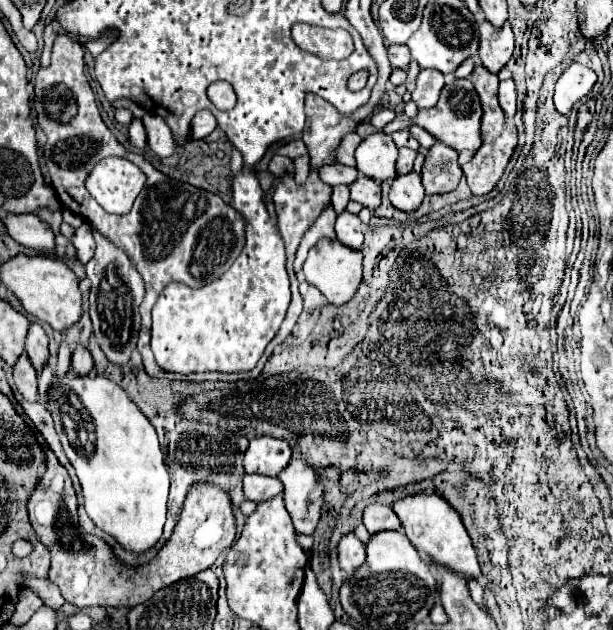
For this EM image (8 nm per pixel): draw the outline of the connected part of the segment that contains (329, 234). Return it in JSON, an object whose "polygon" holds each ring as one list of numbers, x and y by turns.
{"polygon":[[329,204,329,206,325,206,325,208,323,208,323,212,319,214,319,218,317,218,317,220,311,224,311,228,305,232,305,236,303,236,301,244,299,244,299,250,297,250,297,258,295,258,295,262,293,262,295,272,299,272,299,270,301,270,301,266,303,266,305,258,307,258,309,248,311,248,311,246,315,246,319,238,327,238,329,240,336,239,336,233,334,230,336,217,337,214,335,214,333,206]]}

